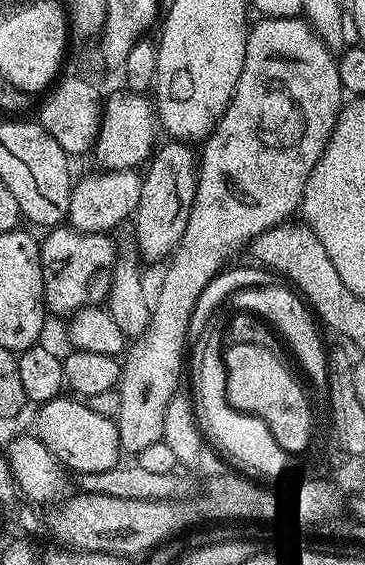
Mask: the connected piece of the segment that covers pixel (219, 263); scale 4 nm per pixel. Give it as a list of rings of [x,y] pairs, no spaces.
[[[264,17],[259,21],[261,23],[257,27],[255,24],[248,32],[246,61],[242,65],[242,73],[238,77],[238,85],[236,86],[235,93],[232,95],[232,100],[228,103],[227,109],[224,110],[224,116],[216,122],[216,127],[203,144],[203,147],[205,146],[204,155],[202,151],[202,158],[198,163],[196,196],[194,197],[194,205],[190,209],[190,221],[186,221],[186,233],[182,233],[182,241],[167,260],[166,266],[168,268],[165,269],[164,276],[160,279],[160,288],[157,289],[156,299],[154,295],[154,302],[151,304],[152,316],[148,321],[148,328],[145,329],[143,335],[136,338],[131,346],[127,348],[126,354],[122,359],[118,384],[120,412],[116,414],[115,421],[116,428],[120,434],[120,446],[125,452],[135,453],[146,449],[146,445],[154,445],[163,440],[162,421],[164,420],[166,405],[172,399],[172,396],[177,394],[179,388],[176,386],[180,383],[180,370],[184,367],[184,338],[190,333],[191,315],[195,311],[196,304],[198,304],[198,297],[201,296],[206,285],[210,284],[211,279],[224,270],[229,262],[227,259],[239,247],[247,248],[252,240],[258,238],[262,233],[266,233],[266,229],[291,220],[295,216],[292,214],[297,214],[300,211],[300,202],[304,200],[306,181],[310,181],[310,173],[314,173],[314,165],[318,165],[318,161],[322,157],[322,153],[332,136],[332,130],[336,128],[336,121],[340,118],[342,110],[340,98],[345,98],[346,92],[340,86],[338,59],[334,52],[324,44],[322,37],[318,37],[318,33],[308,24],[307,19],[303,17],[274,17],[273,19]]]

